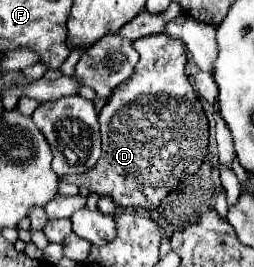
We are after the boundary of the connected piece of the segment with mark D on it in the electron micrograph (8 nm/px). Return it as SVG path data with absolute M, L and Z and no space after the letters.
M166 33L148 35L144 39L136 39L134 49L140 53L140 61L134 67L134 73L110 95L108 103L98 115L100 131L102 131L102 157L98 163L82 175L66 177L68 183L78 187L86 187L88 191L96 191L98 195L110 195L118 207L144 208L155 210L164 201L164 197L188 175L194 175L202 165L208 153L208 119L204 109L192 89L186 75L186 51L180 39L172 39Z

